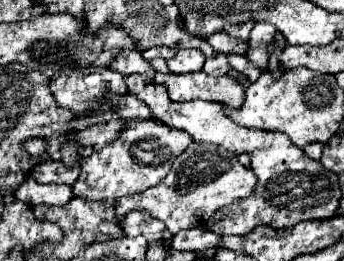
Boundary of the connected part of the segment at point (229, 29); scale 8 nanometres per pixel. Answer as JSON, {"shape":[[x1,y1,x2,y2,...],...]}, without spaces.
{"shape":[[251,20,249,22,243,22,243,24,225,24,225,32,231,38,243,38,243,40,247,40,253,26,255,26,255,22,251,22]]}

